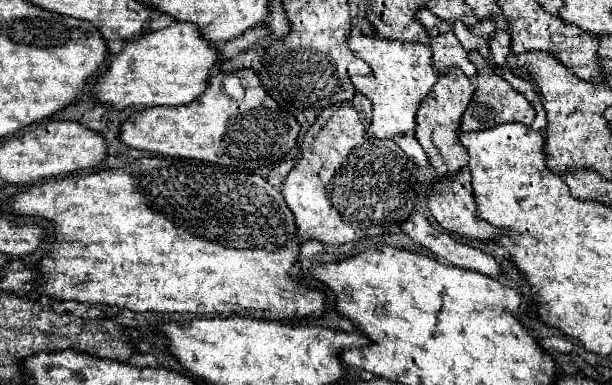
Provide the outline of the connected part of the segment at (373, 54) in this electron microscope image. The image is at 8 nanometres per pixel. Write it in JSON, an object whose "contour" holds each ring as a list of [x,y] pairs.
{"contour":[[[351,35],[347,39],[347,47],[361,57],[373,75],[367,77],[351,77],[351,83],[357,93],[365,95],[373,103],[373,117],[367,129],[369,135],[381,139],[395,139],[407,131],[415,129],[415,113],[425,95],[429,95],[431,87],[437,81],[437,71],[431,63],[429,45],[409,43],[409,41],[387,41],[379,37],[367,35]]]}

